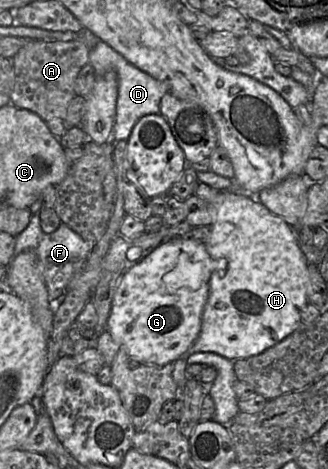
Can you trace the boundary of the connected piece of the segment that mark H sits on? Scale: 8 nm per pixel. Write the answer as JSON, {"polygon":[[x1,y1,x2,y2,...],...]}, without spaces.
{"polygon":[[201,181,195,191,195,195,212,203,216,208,216,219,214,223,210,225,210,237,208,242,205,244,208,253,215,260,215,269,209,282,209,294,202,313,200,334,191,347,185,353,183,353,181,358,173,363,172,377,178,389,182,389,186,382,186,367,188,366,187,359,190,355,198,352,213,352,225,357,228,360,235,361,261,354,265,350,284,340,299,327,299,325,302,323,303,309,308,303,307,288,309,279,309,263,301,250,301,242,298,242,298,231,295,230,295,227,290,226,281,217,273,214,255,196,247,197,230,190,215,189,205,183,202,183]]}

